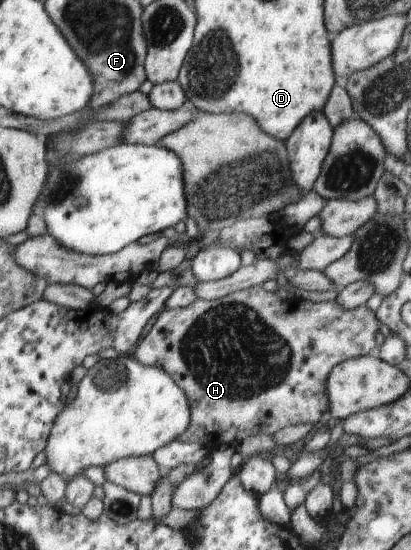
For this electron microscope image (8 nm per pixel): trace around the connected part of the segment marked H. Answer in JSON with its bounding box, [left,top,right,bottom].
[132,285,380,454]

